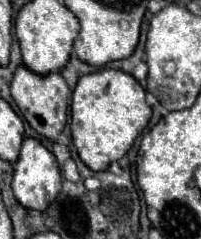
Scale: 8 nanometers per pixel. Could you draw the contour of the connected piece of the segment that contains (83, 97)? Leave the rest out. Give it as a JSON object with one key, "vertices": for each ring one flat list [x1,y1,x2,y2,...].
{"vertices":[[101,69,79,77,71,99,71,133,81,161,91,171,105,171,113,161,119,161,149,119,151,107,145,103,145,89,133,75,119,69]]}

